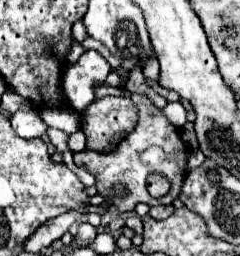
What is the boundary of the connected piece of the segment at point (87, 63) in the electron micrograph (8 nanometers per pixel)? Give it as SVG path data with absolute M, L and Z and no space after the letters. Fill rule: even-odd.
M88 49L82 53L78 63L66 67L62 87L68 97L68 105L74 111L86 109L94 101L94 85L104 81L110 73L110 63L100 51Z

